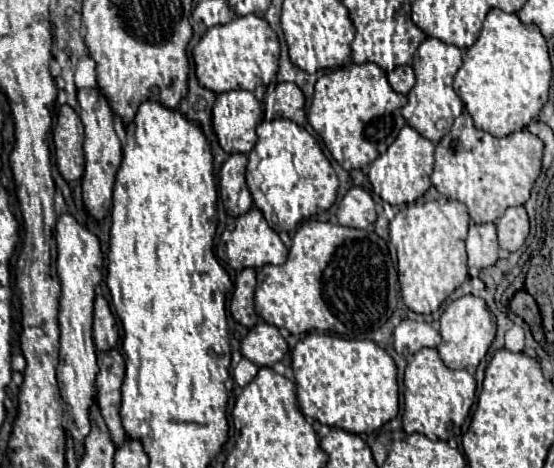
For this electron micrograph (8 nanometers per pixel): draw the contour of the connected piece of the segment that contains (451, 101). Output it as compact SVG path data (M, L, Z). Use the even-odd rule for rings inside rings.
M426 38L420 44L418 52L414 54L412 68L416 74L416 84L408 92L408 102L402 108L402 116L418 134L438 144L446 134L450 134L450 126L454 124L454 118L458 118L458 114L462 114L464 110L460 98L452 90L452 80L456 72L462 68L462 50L444 44L436 38Z

